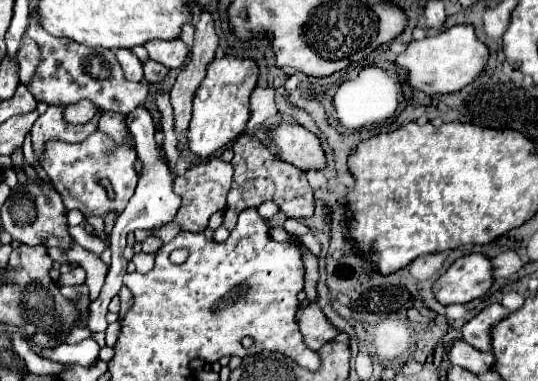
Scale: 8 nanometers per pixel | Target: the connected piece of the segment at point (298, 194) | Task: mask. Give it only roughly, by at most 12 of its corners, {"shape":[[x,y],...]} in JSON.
{"shape":[[256,136],[234,142],[234,180],[224,228],[274,200],[290,218],[308,218],[314,196],[306,174],[276,170]]}

